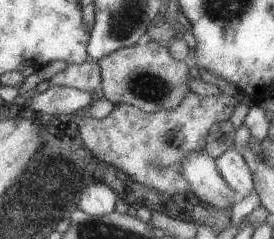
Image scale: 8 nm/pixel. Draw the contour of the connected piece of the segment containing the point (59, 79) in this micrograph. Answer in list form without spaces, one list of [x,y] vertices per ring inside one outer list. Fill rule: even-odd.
[[[94,60],[82,64],[69,64],[63,72],[55,74],[49,80],[50,86],[70,87],[94,95],[94,90],[100,82],[101,68]]]

